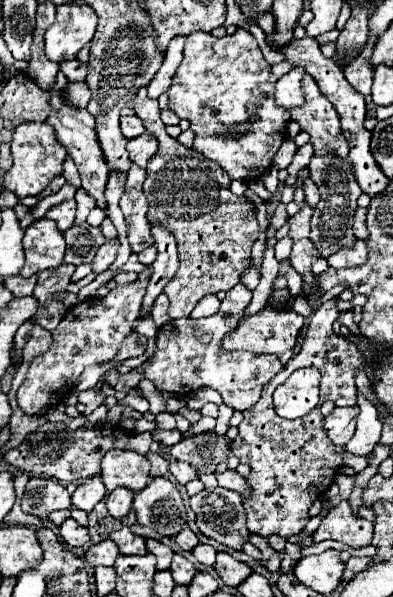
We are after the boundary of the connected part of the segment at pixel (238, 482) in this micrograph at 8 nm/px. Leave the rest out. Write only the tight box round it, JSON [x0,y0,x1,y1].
[217,469,251,499]

